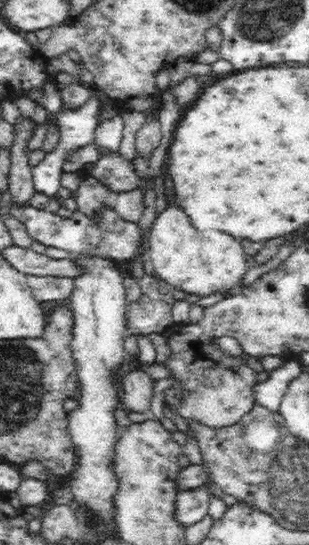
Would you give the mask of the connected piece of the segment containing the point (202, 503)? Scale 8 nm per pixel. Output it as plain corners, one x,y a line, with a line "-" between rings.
206,486
177,492
174,500
174,521
184,528
194,526
208,514
210,499
212,493

